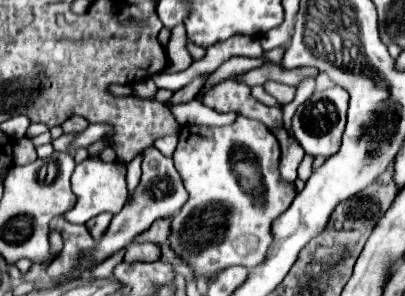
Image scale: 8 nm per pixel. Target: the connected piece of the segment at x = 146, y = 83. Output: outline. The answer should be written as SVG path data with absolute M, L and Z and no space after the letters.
M152 78L140 80L140 82L134 84L134 90L136 90L138 96L142 96L142 98L146 98L146 100L152 100L152 96L154 96L154 92L156 92L156 84L152 82Z

